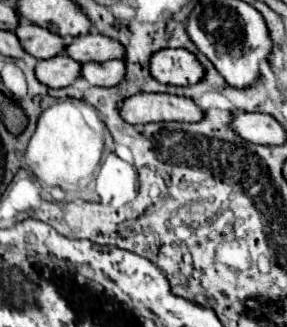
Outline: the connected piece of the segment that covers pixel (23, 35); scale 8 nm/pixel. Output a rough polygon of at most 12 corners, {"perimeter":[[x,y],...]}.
{"perimeter":[[24,18],[16,36],[38,60],[64,54],[68,42]]}

